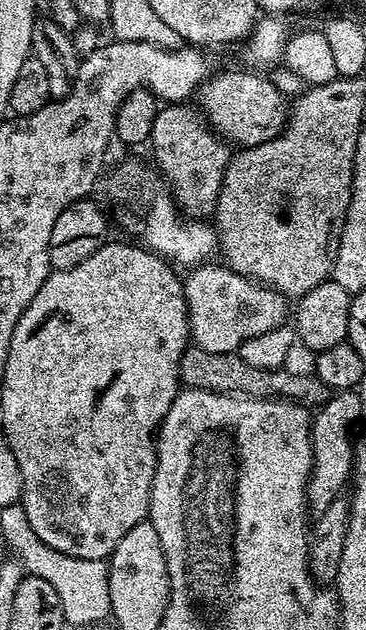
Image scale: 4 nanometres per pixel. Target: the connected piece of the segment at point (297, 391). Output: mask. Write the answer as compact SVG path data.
M196 345L185 348L181 358L180 382L190 391L210 391L220 395L236 393L249 395L252 399L285 399L288 403L300 403L306 409L316 409L326 403L330 390L316 375L296 375L290 369L255 369L243 361L239 353L207 353L207 349Z

